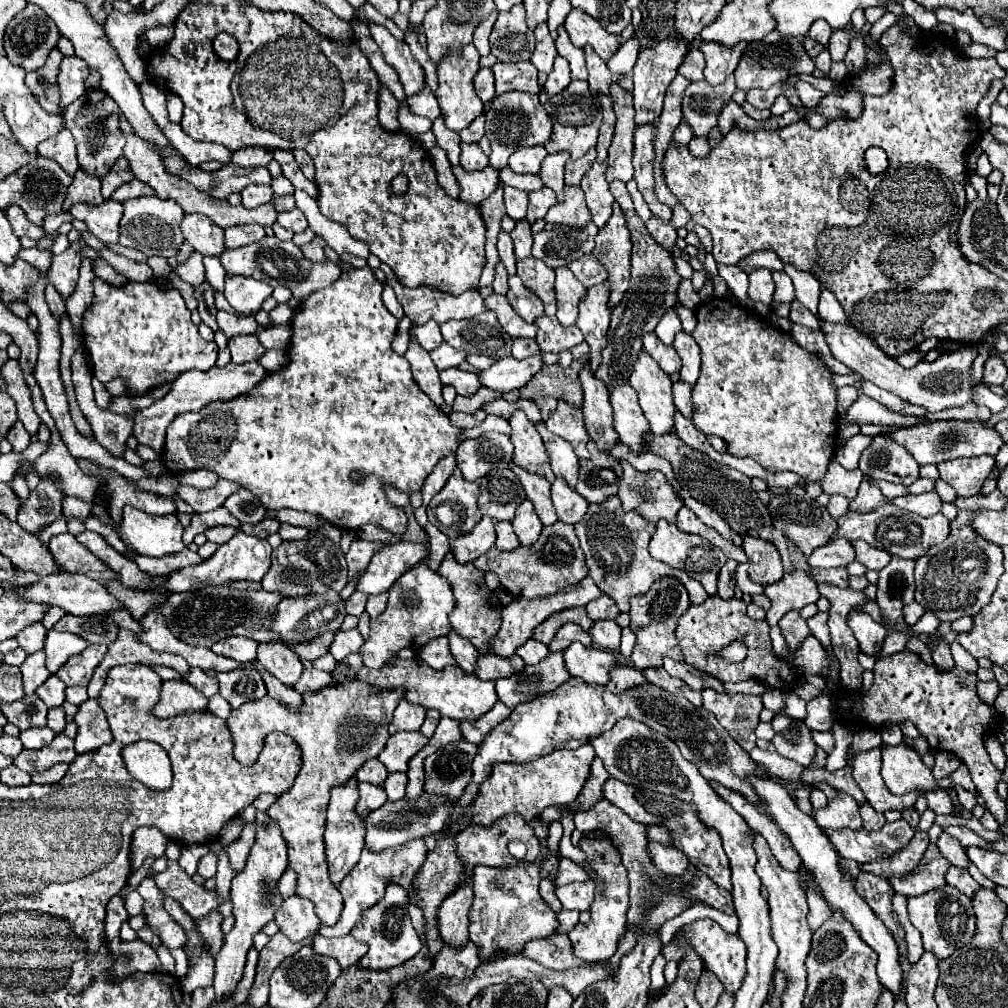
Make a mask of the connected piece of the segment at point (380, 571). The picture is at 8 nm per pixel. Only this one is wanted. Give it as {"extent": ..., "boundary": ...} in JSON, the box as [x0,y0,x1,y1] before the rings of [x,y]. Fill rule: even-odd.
{"extent":[357,542,425,594],"boundary":[[[399,542],[393,546],[383,546],[375,552],[369,562],[369,568],[357,582],[357,590],[365,594],[381,594],[387,592],[393,582],[411,566],[419,564],[425,558],[425,548],[413,542]]]}

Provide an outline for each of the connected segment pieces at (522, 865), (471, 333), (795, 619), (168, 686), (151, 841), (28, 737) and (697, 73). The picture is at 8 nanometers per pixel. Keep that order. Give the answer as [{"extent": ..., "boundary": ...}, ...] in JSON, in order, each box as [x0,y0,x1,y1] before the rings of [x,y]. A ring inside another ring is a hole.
[{"extent":[469,822,563,960],"boundary":[[[559,822],[549,824],[549,832],[543,844],[543,860],[537,862],[519,862],[515,866],[475,866],[473,868],[473,892],[475,902],[471,910],[469,924],[469,940],[473,940],[479,948],[479,958],[489,960],[493,952],[509,952],[519,954],[523,944],[535,938],[543,938],[547,934],[557,932],[559,920],[557,914],[547,906],[547,902],[539,894],[539,870],[545,860],[559,852],[563,828]]]},{"extent":[441,310,513,360],"boundary":[[[491,310],[467,320],[449,320],[441,324],[441,334],[449,346],[467,350],[469,354],[483,354],[495,360],[511,356],[513,340],[499,326]]]},{"extent":[779,610,809,650],"boundary":[[[797,610],[787,612],[787,614],[781,618],[779,626],[781,626],[781,634],[783,634],[783,638],[787,640],[787,644],[789,644],[791,650],[795,650],[795,646],[799,646],[799,642],[809,634],[807,622],[799,616]]]},{"extent":[153,680,207,718],"boundary":[[[167,680],[161,688],[161,700],[153,708],[159,718],[173,718],[185,712],[207,710],[207,698],[187,680]]]},{"extent":[131,826,169,870],"boundary":[[[141,826],[133,834],[133,844],[131,844],[131,864],[137,870],[147,856],[163,856],[165,846],[169,838],[155,826]]]},{"extent":[21,728,55,750],"boundary":[[[29,728],[29,730],[23,730],[21,732],[21,742],[25,748],[31,748],[31,750],[39,750],[43,746],[47,746],[53,738],[55,738],[55,732],[51,728]]]},{"extent":[679,48,705,81],"boundary":[[[691,48],[683,60],[683,64],[679,66],[679,74],[685,76],[687,80],[699,81],[704,79],[703,70],[705,68],[705,58],[701,54],[701,50]]]}]

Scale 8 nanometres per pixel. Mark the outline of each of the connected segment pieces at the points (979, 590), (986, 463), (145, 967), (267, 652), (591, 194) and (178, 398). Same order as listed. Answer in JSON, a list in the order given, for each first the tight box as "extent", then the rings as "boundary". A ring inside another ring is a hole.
[{"extent":[915,510,1003,620],"boundary":[[[961,510],[957,514],[957,518],[951,522],[951,534],[947,536],[947,540],[943,544],[931,546],[929,552],[919,558],[919,566],[915,568],[915,600],[925,606],[927,610],[931,610],[939,620],[957,620],[961,616],[975,616],[983,610],[983,606],[987,606],[991,602],[991,596],[995,592],[995,586],[999,582],[999,576],[1003,574],[1003,550],[1001,546],[995,546],[991,542],[987,542],[985,538],[981,538],[975,528],[971,526],[971,522],[975,520],[977,510]]]},{"extent":[937,456,995,496],"boundary":[[[977,456],[947,460],[937,464],[937,468],[941,480],[949,482],[959,496],[975,496],[981,490],[993,464],[995,464],[993,456]]]},{"extent":[105,904,161,980],"boundary":[[[107,904],[105,934],[107,934],[107,942],[111,944],[109,954],[115,958],[111,978],[123,980],[125,976],[129,976],[133,972],[161,972],[161,962],[159,962],[155,948],[147,946],[147,942],[143,942],[141,938],[137,938],[133,942],[121,942],[119,934],[109,936],[109,926],[111,924],[109,924],[109,904]]]},{"extent":[257,644,303,686],"boundary":[[[259,644],[257,662],[275,678],[279,678],[287,686],[295,686],[303,672],[303,664],[299,656],[283,644]]]},{"extent":[581,161,613,228],"boundary":[[[607,161],[603,163],[595,162],[591,166],[591,170],[581,180],[581,188],[585,192],[587,208],[591,210],[593,222],[599,228],[603,228],[607,224],[607,220],[611,216],[611,204],[613,204],[613,196],[609,192],[609,184],[605,180],[607,166]]]},{"extent":[133,362,267,452],"boundary":[[[229,362],[227,366],[219,368],[213,366],[207,372],[201,370],[187,370],[183,372],[173,384],[171,390],[167,392],[165,398],[157,400],[153,406],[139,410],[135,414],[135,424],[133,424],[133,434],[137,436],[139,444],[147,444],[151,448],[155,448],[157,452],[163,450],[163,442],[165,442],[165,430],[167,426],[173,422],[175,416],[183,414],[183,412],[197,412],[201,410],[205,404],[213,402],[213,400],[231,400],[239,394],[249,392],[257,382],[263,380],[263,376],[267,374],[267,370],[259,364],[259,362],[247,362],[247,364],[233,364]]]}]

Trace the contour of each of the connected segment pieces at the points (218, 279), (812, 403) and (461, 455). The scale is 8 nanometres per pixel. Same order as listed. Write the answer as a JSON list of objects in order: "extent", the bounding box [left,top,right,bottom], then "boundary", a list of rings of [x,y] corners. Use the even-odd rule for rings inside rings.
[{"extent":[203,256,225,290],"boundary":[[[209,256],[203,258],[205,264],[205,276],[209,280],[209,284],[213,286],[213,290],[223,290],[223,278],[225,278],[225,270],[219,262],[219,256]]]},{"extent":[691,296,837,482],"boundary":[[[713,296],[709,302],[703,302],[695,314],[697,326],[693,338],[701,346],[701,374],[691,396],[693,426],[705,436],[715,434],[723,438],[729,454],[737,458],[749,456],[767,470],[791,470],[807,478],[807,482],[823,478],[827,462],[837,448],[837,410],[831,370],[815,354],[797,346],[787,332],[771,326],[767,318],[727,298]]]},{"extent":[455,432,513,482],"boundary":[[[485,432],[479,438],[463,440],[455,452],[457,466],[463,478],[475,482],[499,466],[507,466],[513,458],[513,444],[509,436],[499,432]]]}]

